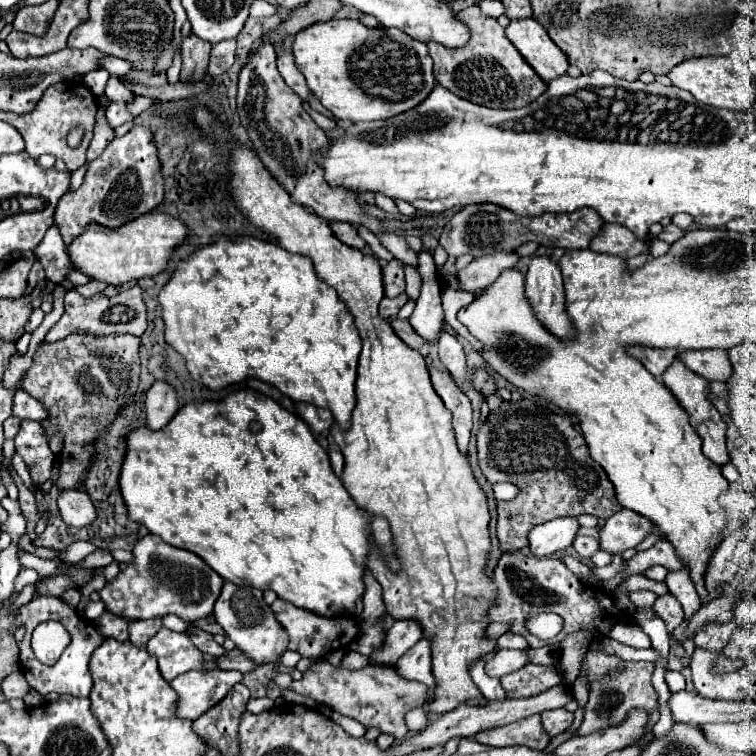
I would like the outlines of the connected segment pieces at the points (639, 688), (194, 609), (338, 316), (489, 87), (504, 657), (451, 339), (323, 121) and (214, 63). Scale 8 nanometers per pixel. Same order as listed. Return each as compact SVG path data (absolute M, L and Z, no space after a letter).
M599 650L599 652L587 652L585 664L589 668L587 672L589 702L585 710L585 720L577 732L579 736L621 724L629 714L629 710L633 708L645 708L651 714L649 728L659 720L657 694L655 694L655 688L651 686L651 674L655 666L651 662L621 662L615 656L607 656Z
M153 534L139 538L131 552L133 562L127 570L119 572L119 576L99 592L107 612L123 616L129 622L175 614L187 624L213 614L213 604L219 598L223 578L219 578L199 556L175 548Z
M239 236L235 240L221 238L181 262L181 268L177 268L169 284L161 290L159 302L163 308L165 338L185 358L193 380L211 390L221 390L247 378L257 378L273 384L295 402L331 410L341 430L351 426L361 338L349 310L317 278L307 256L291 254L281 246L251 236Z
M477 6L461 10L459 18L471 28L471 42L467 46L447 50L445 46L437 46L437 42L427 42L429 54L435 62L435 78L443 88L487 108L523 108L543 94L547 88L545 82L511 44L497 18L481 14Z
M499 650L487 662L487 674L501 678L501 676L511 674L511 672L515 672L527 664L529 664L527 650Z
M447 332L439 334L439 358L453 376L453 380L463 388L463 384L467 382L467 364L465 364L463 348L455 336Z
M303 100L303 108L309 112L309 116L323 128L323 130L331 130L331 128L337 128L337 124L331 120L331 118L327 118L325 114L319 114L319 112L315 112L311 106L309 106L309 102L307 100Z
M235 40L231 42L219 42L211 48L211 58L209 58L209 68L207 74L211 78L227 72L235 62Z

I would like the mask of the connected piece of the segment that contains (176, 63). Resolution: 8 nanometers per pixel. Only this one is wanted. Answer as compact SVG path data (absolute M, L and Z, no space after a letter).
M180 49L177 50L177 54L175 55L175 59L173 60L172 67L167 70L167 81L169 84L175 84L176 82L179 81L180 78L180 70L182 66L182 61L181 61L181 53Z

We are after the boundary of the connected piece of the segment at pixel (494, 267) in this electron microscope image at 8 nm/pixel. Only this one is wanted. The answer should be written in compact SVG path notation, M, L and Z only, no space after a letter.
M493 252L487 256L475 258L465 270L459 270L457 274L459 286L467 292L487 288L495 282L495 278L499 278L503 270L515 268L519 258L521 256L517 252Z

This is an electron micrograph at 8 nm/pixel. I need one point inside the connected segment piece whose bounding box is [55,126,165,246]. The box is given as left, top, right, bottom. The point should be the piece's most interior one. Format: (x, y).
(111, 195)

